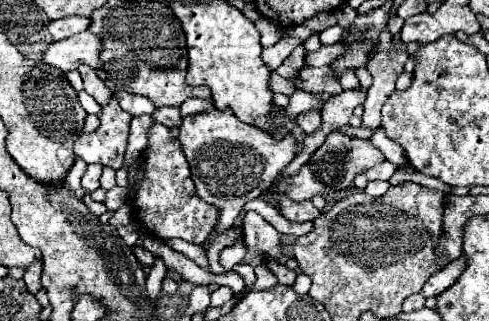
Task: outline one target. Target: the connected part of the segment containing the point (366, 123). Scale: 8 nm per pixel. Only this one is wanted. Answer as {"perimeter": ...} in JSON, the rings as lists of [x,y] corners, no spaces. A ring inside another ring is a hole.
{"perimeter":[[[394,36],[394,40],[398,40],[398,52],[378,52],[378,56],[374,56],[366,66],[374,76],[362,114],[362,128],[368,130],[376,130],[380,126],[380,108],[386,102],[386,96],[394,90],[394,82],[404,72],[404,64],[408,60],[406,52],[402,52],[400,36]]]}

